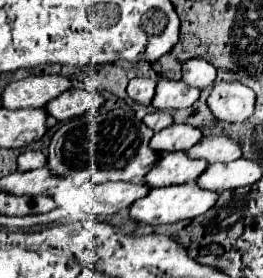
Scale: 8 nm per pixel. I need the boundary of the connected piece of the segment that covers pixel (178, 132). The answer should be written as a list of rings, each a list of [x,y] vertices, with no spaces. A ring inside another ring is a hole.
[[[172,124],[166,130],[160,130],[152,136],[150,148],[154,152],[166,154],[166,152],[176,152],[176,150],[188,150],[192,148],[198,140],[202,138],[200,130],[190,128],[186,124]]]

